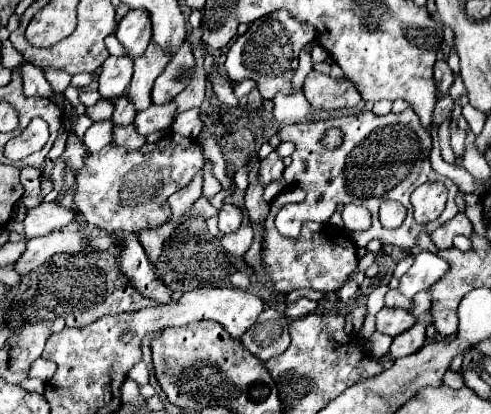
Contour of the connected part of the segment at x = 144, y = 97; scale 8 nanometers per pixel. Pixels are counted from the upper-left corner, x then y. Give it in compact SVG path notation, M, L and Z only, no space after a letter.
M153 41L147 47L145 57L135 59L133 81L131 81L129 89L127 89L127 97L135 105L137 113L149 109L153 83L163 73L163 69L165 69L167 63L169 63L169 57L165 57L165 53L161 49L157 49L157 45Z

